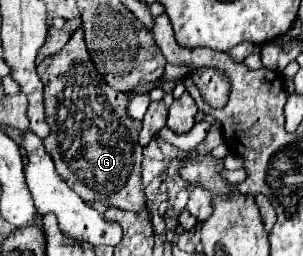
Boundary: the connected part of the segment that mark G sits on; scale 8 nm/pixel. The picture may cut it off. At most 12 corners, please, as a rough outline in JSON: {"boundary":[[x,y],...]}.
{"boundary":[[80,27],[36,71],[44,147],[84,203],[144,211],[142,123]]}

